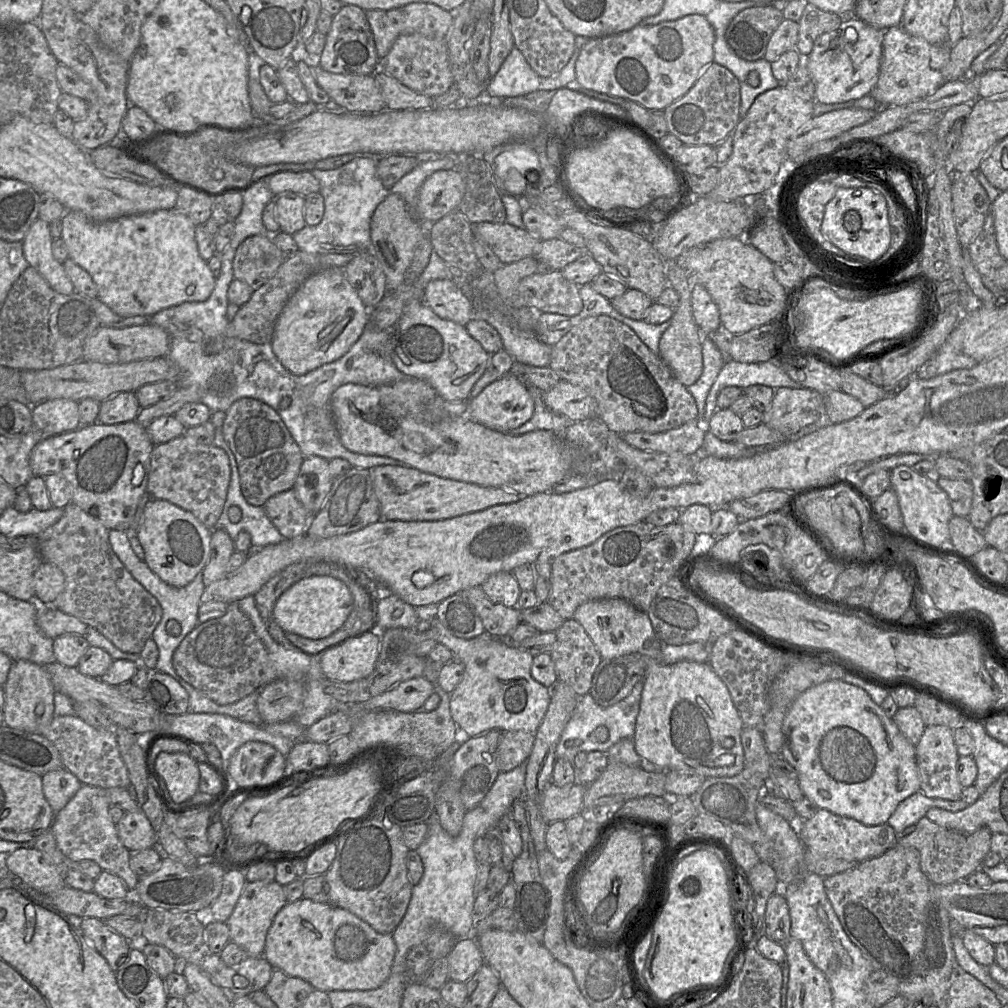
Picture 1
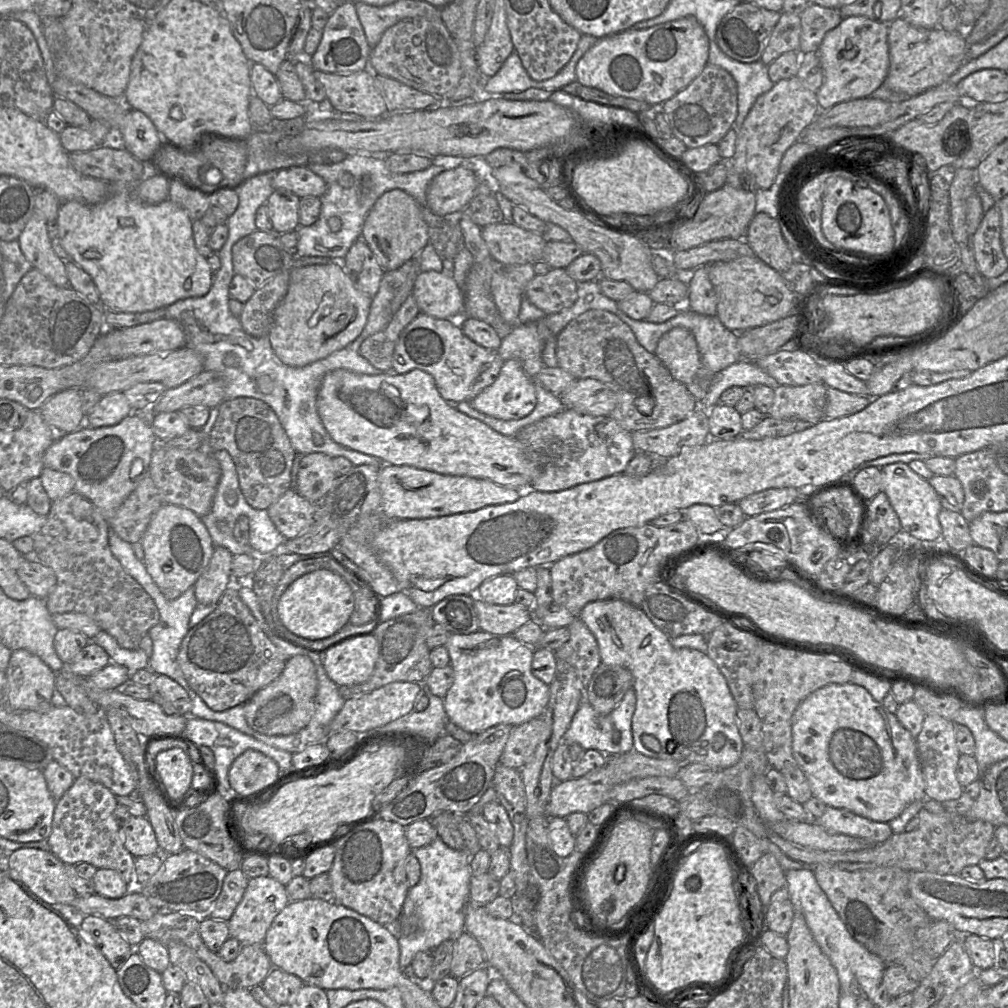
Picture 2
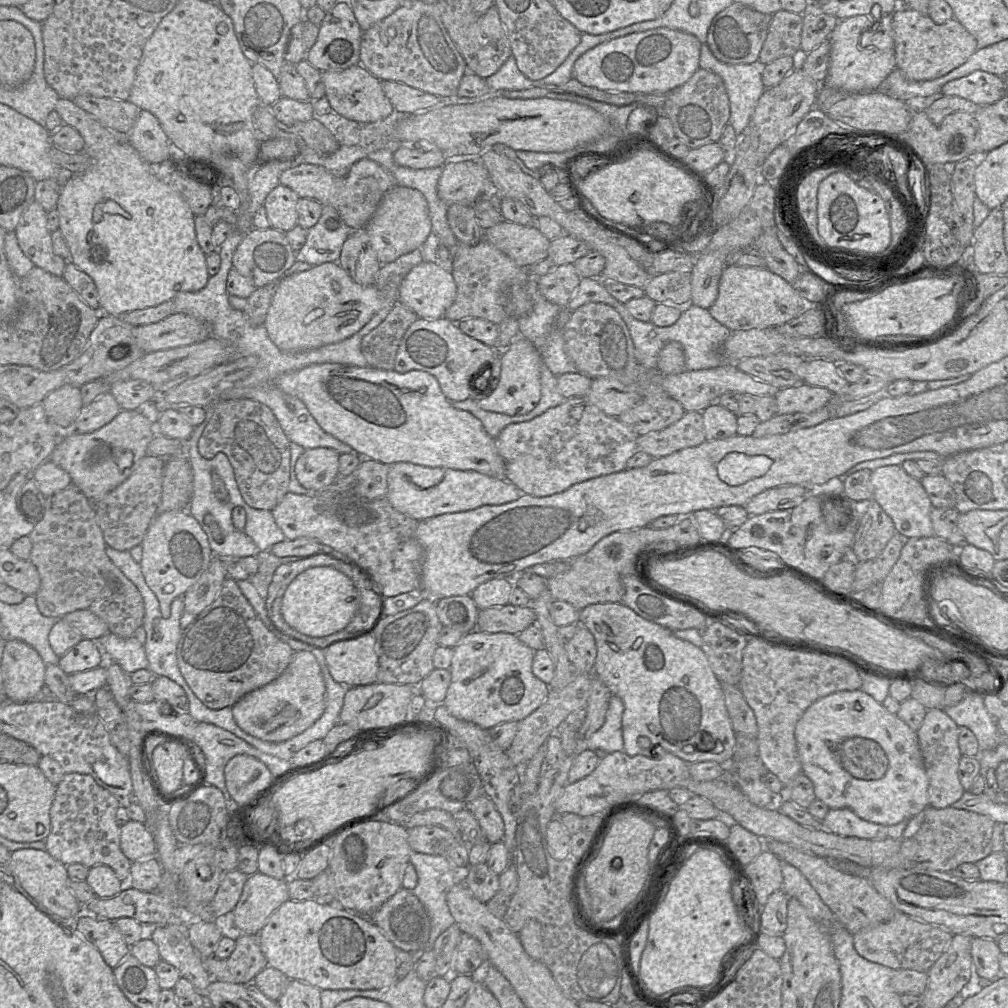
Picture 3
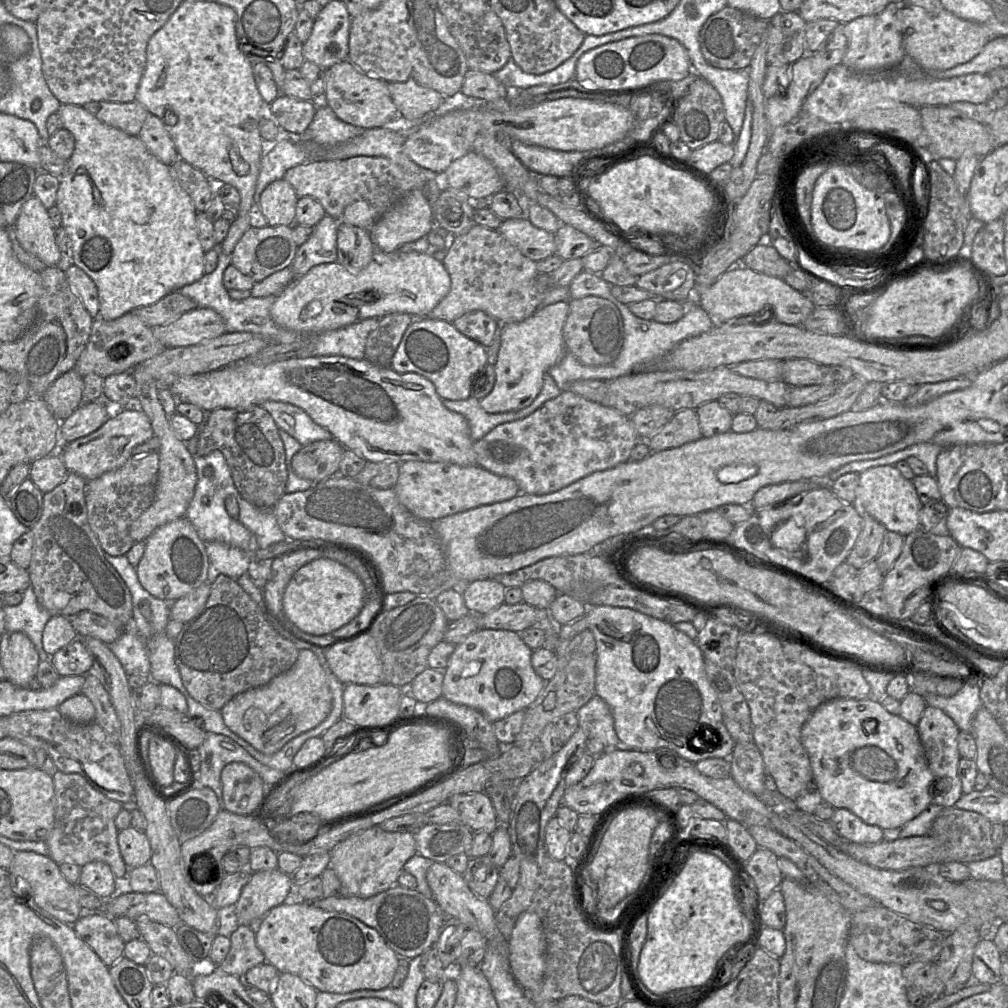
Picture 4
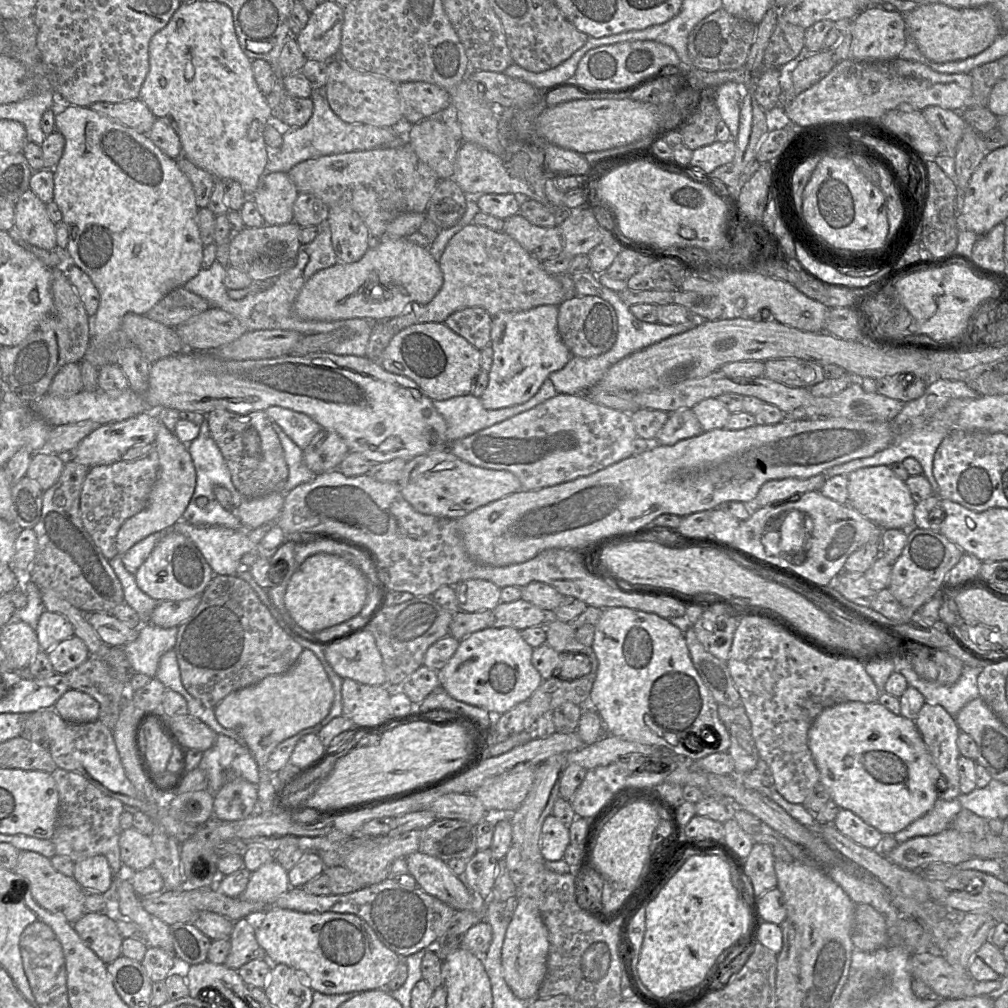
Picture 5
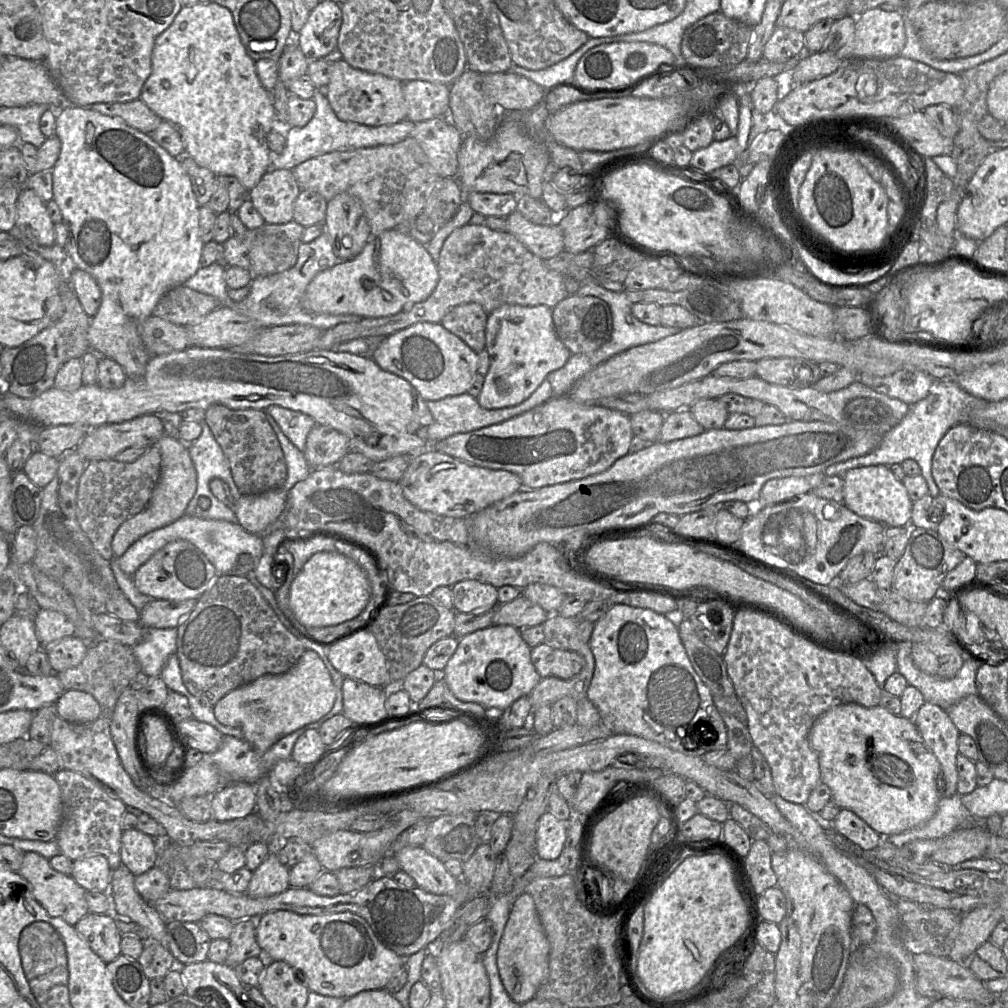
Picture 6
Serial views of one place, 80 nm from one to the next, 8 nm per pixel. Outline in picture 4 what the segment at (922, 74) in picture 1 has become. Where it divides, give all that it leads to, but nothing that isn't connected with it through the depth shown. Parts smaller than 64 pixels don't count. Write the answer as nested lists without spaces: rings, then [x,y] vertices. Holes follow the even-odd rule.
[[[900,5],[895,14],[905,55],[924,69],[942,71],[969,62],[992,39],[983,24],[962,19],[946,9],[930,13],[921,7]]]

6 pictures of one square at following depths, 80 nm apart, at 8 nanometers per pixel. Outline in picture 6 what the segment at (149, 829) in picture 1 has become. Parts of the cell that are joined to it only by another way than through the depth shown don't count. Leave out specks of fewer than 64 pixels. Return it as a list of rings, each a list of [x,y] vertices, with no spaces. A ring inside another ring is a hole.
[[[137,829],[122,832],[121,863],[135,877],[157,866],[155,839]]]

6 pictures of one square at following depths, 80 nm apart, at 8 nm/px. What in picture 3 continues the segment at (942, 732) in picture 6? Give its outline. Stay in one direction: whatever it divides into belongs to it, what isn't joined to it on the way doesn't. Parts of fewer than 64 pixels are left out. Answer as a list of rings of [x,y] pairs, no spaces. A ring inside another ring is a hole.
[[[929,709],[917,731],[919,748],[929,780],[929,806],[947,808],[957,802],[965,790],[958,776],[959,762],[962,757],[958,745],[959,726],[940,709]]]

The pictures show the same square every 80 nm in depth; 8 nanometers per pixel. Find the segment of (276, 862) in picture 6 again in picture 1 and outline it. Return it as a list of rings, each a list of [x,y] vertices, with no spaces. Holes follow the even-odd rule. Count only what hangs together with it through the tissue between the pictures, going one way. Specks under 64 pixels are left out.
[[[246,882],[235,908],[226,922],[230,932],[230,941],[240,946],[246,956],[263,956],[268,929],[276,914],[286,903],[284,888],[278,882]]]

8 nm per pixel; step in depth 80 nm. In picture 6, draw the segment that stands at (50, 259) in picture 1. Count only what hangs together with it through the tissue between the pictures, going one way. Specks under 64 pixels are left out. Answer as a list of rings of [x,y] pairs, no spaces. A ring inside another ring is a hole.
[[[30,188],[23,190],[18,197],[15,229],[40,246],[55,244],[54,223],[48,215],[46,203]]]

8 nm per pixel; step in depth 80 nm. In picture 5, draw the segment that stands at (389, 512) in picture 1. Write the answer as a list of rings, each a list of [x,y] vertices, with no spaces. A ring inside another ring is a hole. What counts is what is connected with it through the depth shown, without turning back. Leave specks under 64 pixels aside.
[[[433,450],[407,460],[402,476],[397,483],[405,500],[416,511],[450,519],[460,519],[479,507],[522,489],[520,480],[513,473],[507,470],[486,469],[471,465],[448,450]]]

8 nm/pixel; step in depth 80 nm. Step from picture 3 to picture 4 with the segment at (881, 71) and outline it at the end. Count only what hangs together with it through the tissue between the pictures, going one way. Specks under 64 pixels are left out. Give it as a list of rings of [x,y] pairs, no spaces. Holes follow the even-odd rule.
[[[898,4],[890,5],[881,13],[858,17],[844,24],[847,50],[842,64],[854,71],[876,71],[897,68],[905,56],[899,23],[895,14]]]

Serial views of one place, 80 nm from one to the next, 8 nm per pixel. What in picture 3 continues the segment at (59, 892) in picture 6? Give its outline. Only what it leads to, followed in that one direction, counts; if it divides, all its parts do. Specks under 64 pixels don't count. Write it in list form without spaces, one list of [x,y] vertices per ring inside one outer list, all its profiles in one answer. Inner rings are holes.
[[[20,849],[11,853],[9,869],[14,872],[22,887],[43,907],[63,920],[75,921],[84,911],[71,888],[66,865],[53,858],[47,851]]]

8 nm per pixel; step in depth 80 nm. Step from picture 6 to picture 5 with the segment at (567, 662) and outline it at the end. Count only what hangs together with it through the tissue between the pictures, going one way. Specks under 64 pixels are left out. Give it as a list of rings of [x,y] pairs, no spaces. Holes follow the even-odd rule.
[[[546,643],[533,648],[532,664],[543,680],[559,677],[571,681],[591,671],[588,658],[582,654],[557,653]]]

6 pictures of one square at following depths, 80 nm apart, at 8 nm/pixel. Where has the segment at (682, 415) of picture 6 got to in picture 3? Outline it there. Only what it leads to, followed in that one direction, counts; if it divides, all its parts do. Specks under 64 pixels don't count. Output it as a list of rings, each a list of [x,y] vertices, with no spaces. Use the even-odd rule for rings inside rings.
[[[686,412],[674,424],[660,431],[637,437],[637,450],[661,458],[683,449],[696,447],[705,439],[701,412]]]

